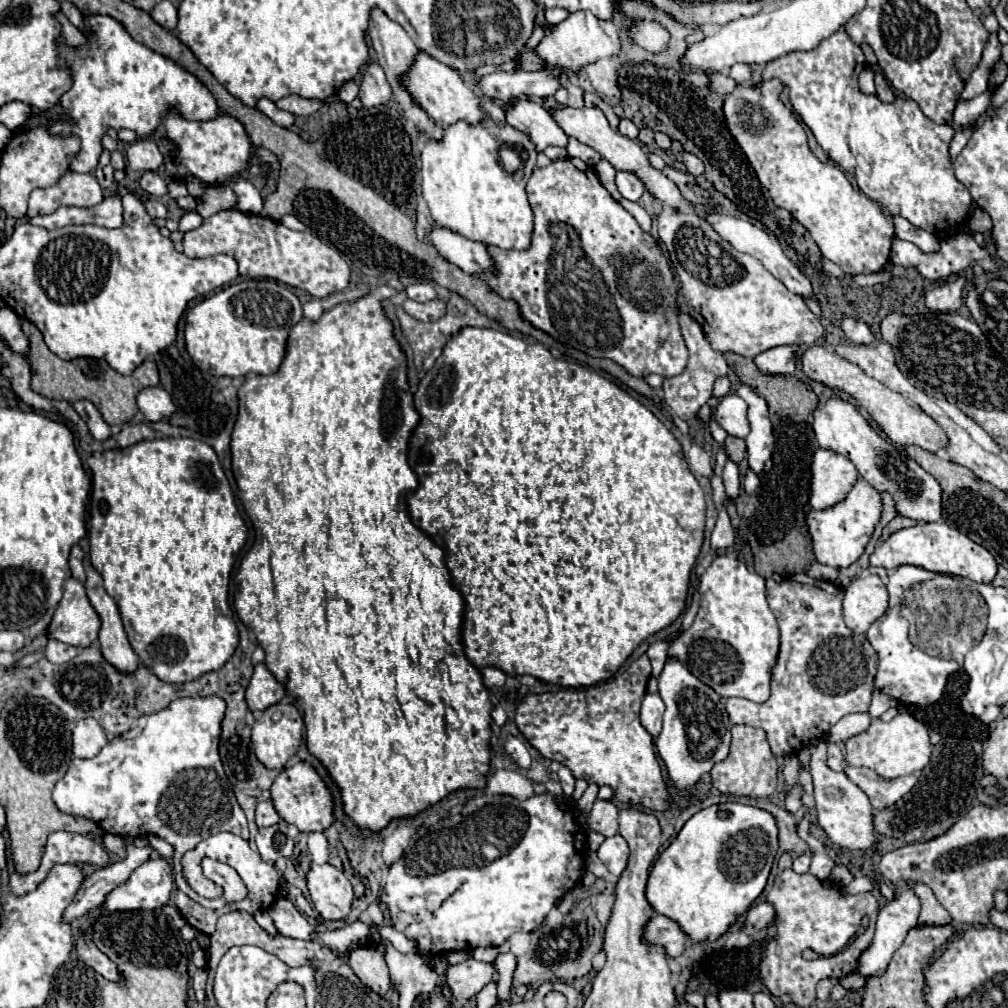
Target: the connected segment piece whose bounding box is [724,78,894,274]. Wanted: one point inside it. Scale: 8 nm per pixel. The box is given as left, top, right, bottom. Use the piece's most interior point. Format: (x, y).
(850, 230)

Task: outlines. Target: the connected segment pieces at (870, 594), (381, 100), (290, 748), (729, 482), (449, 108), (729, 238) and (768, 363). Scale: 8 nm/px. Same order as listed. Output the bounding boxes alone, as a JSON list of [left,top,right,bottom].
[[844,574,888,634],[358,64,392,108],[252,704,304,770],[724,460,740,502],[402,52,486,126],[702,212,812,296],[754,346,796,376]]

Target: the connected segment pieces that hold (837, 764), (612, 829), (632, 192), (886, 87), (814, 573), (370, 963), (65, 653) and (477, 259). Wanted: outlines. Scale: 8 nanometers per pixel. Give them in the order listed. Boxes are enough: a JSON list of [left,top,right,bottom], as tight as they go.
[[828,742,844,772],[588,800,618,838],[616,170,644,202],[874,72,894,102],[806,564,838,580],[348,942,390,996],[44,638,80,664],[428,226,494,274]]

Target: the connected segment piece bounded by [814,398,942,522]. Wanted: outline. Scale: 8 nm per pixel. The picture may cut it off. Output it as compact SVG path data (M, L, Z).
M840 398L822 402L814 412L814 432L820 448L844 454L850 462L854 462L858 474L872 488L878 492L890 492L900 516L912 518L916 522L938 522L942 518L940 484L918 462L912 462L906 454L898 452L898 448L888 438L882 438L852 402Z

